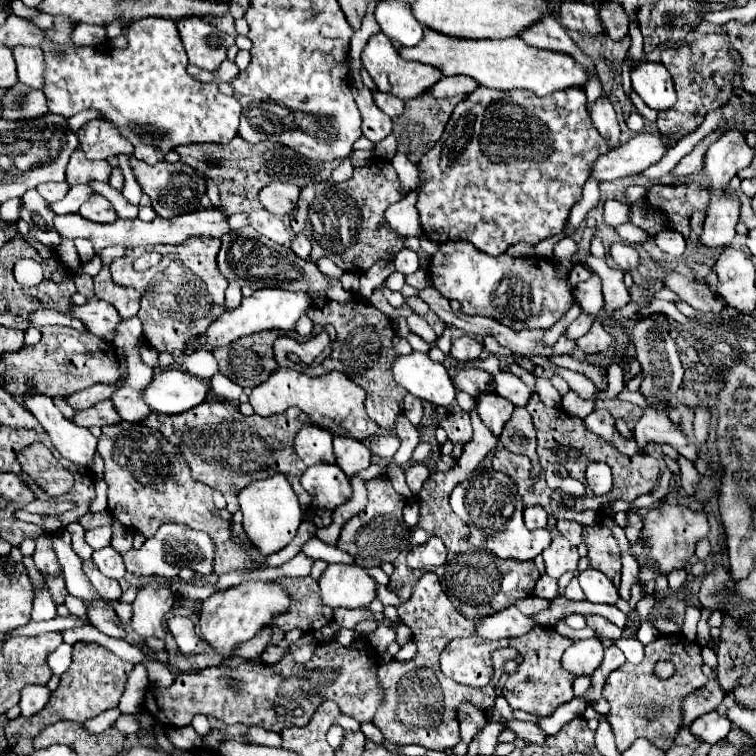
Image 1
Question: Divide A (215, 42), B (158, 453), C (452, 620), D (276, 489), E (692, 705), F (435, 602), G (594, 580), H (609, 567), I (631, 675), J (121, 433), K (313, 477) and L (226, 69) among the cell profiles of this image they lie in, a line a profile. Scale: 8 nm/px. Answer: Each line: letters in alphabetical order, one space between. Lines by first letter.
A
B J
C F
D
E
G
H
I
K
L

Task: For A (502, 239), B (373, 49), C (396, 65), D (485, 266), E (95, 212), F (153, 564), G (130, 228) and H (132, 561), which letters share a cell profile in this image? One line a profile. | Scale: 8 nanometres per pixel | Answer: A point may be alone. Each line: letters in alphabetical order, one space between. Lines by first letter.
A
B C
D
E
F H
G

